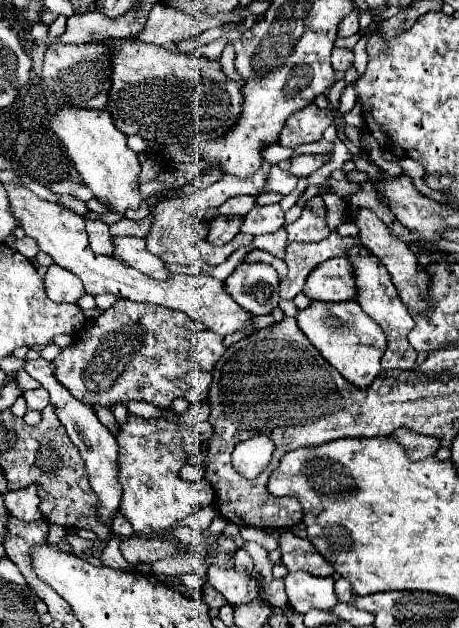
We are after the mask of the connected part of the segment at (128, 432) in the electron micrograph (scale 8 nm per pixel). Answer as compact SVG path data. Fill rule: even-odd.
M199 402L189 406L187 412L177 414L175 420L165 418L141 418L135 414L127 416L127 422L119 424L119 432L115 436L119 454L117 454L117 468L119 468L119 484L121 484L121 504L119 512L131 522L133 530L143 536L159 536L163 530L177 526L179 520L187 518L189 514L195 514L199 508L209 506L213 502L213 488L211 484L197 484L197 482L185 482L179 478L179 470L189 462L191 456L195 456L201 450L199 430L197 426L203 424L209 416L207 402Z

